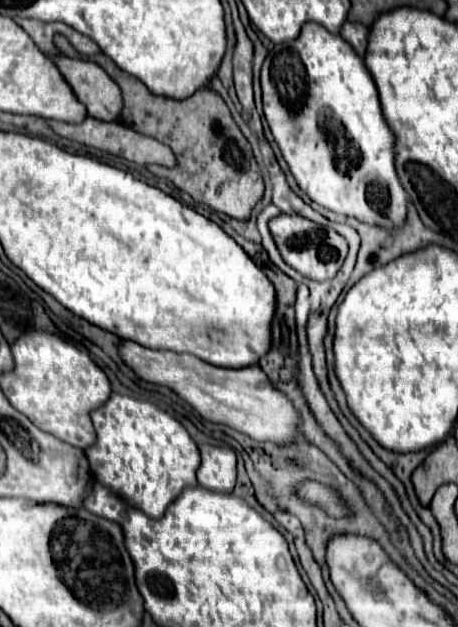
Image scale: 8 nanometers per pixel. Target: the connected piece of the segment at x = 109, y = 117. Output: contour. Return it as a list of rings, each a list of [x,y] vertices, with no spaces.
[[[52,57],[76,97],[86,105],[88,115],[100,121],[116,121],[122,111],[122,91],[106,71],[92,63],[70,57]]]

